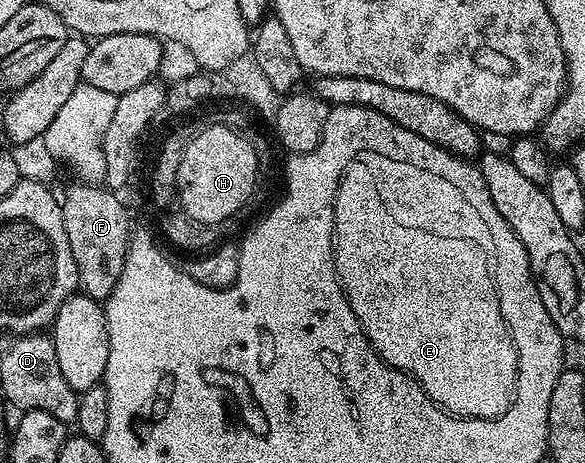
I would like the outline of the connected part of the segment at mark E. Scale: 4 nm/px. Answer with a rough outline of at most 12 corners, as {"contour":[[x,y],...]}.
{"contour":[[384,154],[335,194],[335,273],[383,361],[461,418],[519,361],[485,220]]}

